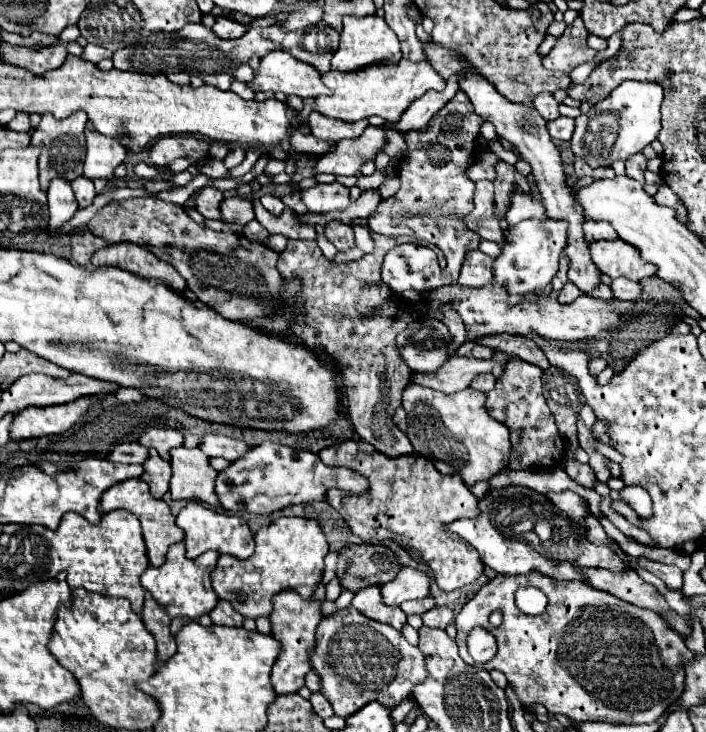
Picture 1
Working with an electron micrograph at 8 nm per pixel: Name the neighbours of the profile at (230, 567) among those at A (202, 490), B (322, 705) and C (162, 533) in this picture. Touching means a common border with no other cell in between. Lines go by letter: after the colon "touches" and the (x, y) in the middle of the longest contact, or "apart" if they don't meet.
A: apart
B: apart
C: apart

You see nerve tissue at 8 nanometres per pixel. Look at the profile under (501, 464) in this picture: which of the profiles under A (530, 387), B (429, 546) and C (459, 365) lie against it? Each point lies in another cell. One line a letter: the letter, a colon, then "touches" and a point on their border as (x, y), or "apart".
A: touches (508, 429)
B: touches (441, 472)
C: touches (437, 390)

